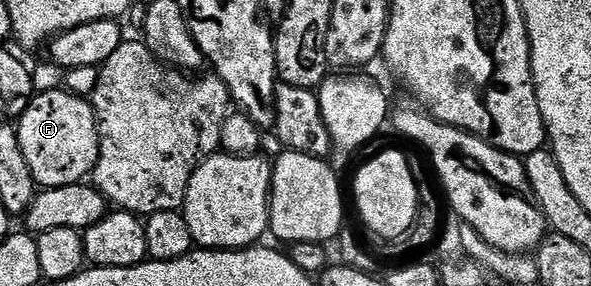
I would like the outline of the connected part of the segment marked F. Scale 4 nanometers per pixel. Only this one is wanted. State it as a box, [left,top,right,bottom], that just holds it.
[18,89,100,189]

